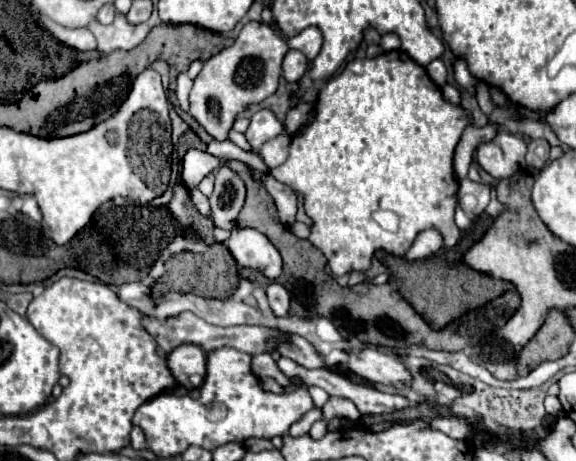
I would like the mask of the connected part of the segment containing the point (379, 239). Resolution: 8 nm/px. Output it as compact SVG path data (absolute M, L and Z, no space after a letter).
M393 50L393 52L383 52L383 54L375 56L375 58L353 60L353 62L349 62L343 68L341 74L329 78L325 82L325 86L319 90L319 96L317 96L317 102L315 102L315 112L313 112L311 122L305 126L305 130L301 134L293 136L291 148L289 148L289 158L281 166L273 168L271 170L271 176L275 180L287 184L295 192L303 194L305 212L313 220L309 242L313 246L317 246L325 254L325 258L327 258L327 262L331 266L331 272L335 276L343 276L343 274L353 272L353 270L367 270L371 266L371 258L373 258L375 250L385 250L385 252L395 254L395 256L405 256L405 252L413 244L415 236L421 230L427 230L427 228L441 230L441 234L445 238L443 250L447 250L447 248L455 246L461 240L461 232L453 224L453 208L457 208L457 188L459 188L457 186L457 180L453 176L453 148L457 146L457 140L461 138L461 132L465 130L465 124L471 124L471 122L473 122L471 112L465 110L465 108L461 108L461 106L449 104L443 98L441 88L427 76L427 70L423 66L419 66L415 60L411 60L407 52Z

